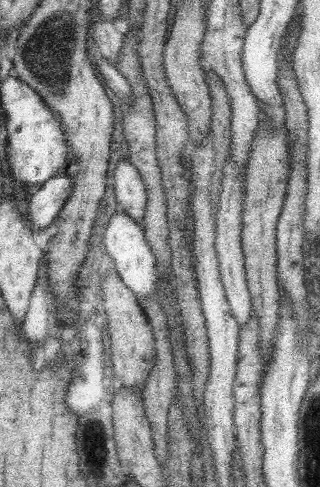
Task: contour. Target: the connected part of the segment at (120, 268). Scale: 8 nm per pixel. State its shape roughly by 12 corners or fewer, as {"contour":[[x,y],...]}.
{"contour":[[124,211],[102,238],[139,304],[155,292],[154,257],[141,226]]}

